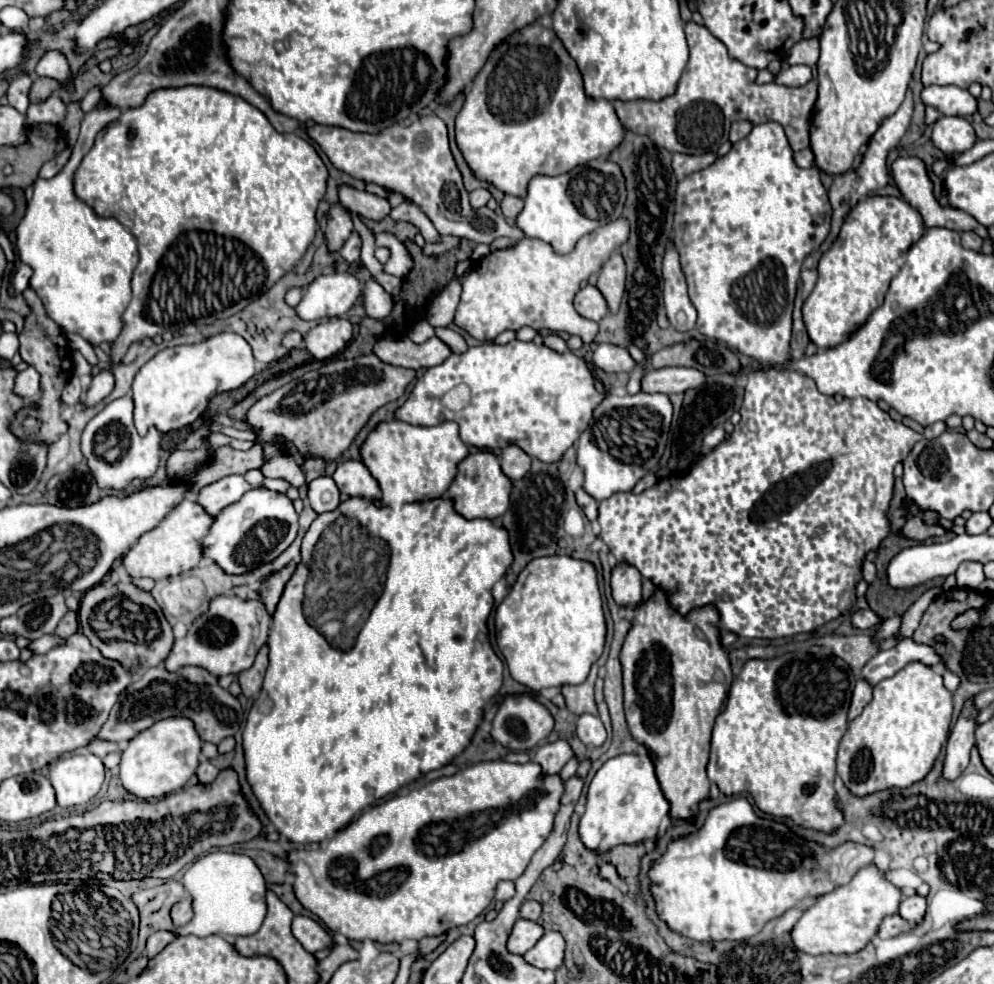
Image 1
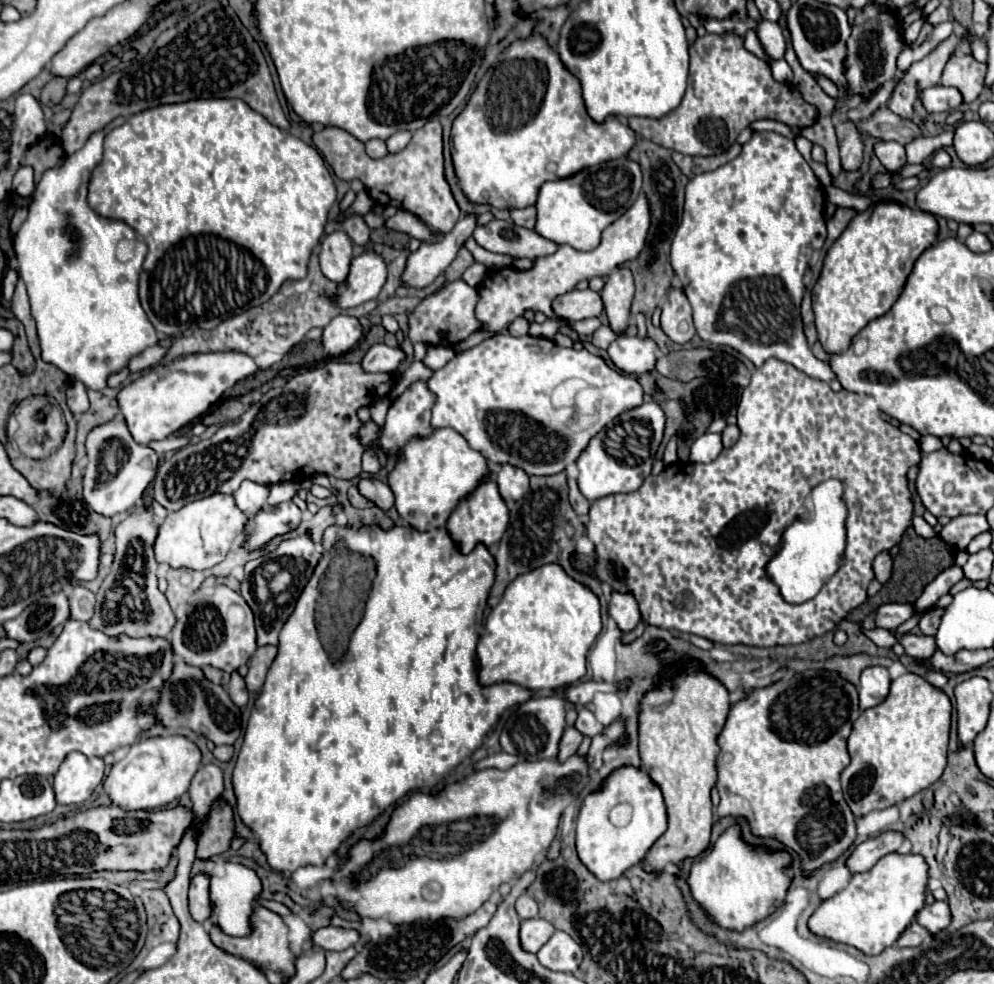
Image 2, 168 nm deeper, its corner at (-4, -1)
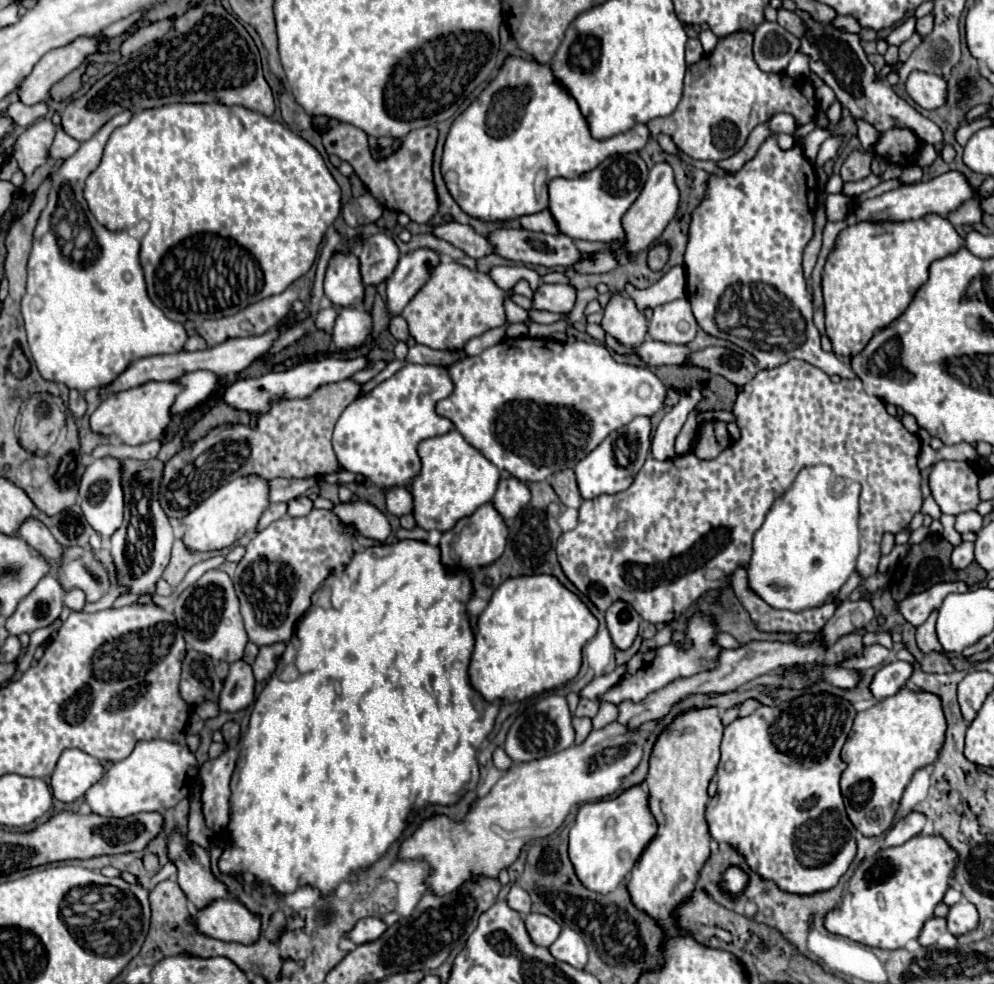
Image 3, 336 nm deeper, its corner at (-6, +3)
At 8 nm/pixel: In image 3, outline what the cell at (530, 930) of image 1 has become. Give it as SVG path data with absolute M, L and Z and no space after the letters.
M528 914L526 916L526 930L538 946L550 946L562 932L560 924L544 914Z

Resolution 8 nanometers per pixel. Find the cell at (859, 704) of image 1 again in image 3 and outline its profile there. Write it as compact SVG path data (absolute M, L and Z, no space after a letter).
M892 662L888 666L884 666L872 680L870 684L870 690L872 694L882 700L882 698L888 698L888 696L894 696L900 688L904 688L904 684L908 682L908 678L912 676L914 672L914 666L910 662Z

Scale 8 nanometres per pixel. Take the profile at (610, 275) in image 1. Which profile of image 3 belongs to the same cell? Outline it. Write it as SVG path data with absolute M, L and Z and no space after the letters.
M616 294L610 300L600 326L626 348L638 348L646 340L646 318L626 294Z

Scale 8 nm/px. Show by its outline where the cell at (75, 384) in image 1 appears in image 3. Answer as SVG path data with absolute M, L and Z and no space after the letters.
M70 390L70 400L68 400L68 408L72 412L72 416L76 420L80 420L86 414L86 400L78 390Z

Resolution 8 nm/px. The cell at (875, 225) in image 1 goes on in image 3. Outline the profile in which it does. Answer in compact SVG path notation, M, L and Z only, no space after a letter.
M926 214L918 220L906 222L852 222L846 230L840 232L834 250L830 252L824 274L822 274L822 290L824 290L824 310L826 310L826 334L832 340L834 352L840 356L856 356L860 354L872 336L892 324L908 304L918 288L928 280L928 268L934 260L950 256L964 246L964 240L958 236L954 226L938 214Z

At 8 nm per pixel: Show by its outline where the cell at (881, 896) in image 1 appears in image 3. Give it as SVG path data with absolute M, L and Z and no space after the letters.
M918 834L902 846L884 848L858 862L842 904L826 916L832 934L850 938L864 946L896 950L916 940L926 920L934 918L934 908L950 888L950 876L958 864L958 852L942 836Z

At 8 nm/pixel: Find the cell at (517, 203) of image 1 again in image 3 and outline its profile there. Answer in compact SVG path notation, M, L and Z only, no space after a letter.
M542 210L538 214L530 214L530 216L522 216L520 218L522 228L530 230L530 232L544 232L544 234L560 234L558 224L552 216L550 210Z

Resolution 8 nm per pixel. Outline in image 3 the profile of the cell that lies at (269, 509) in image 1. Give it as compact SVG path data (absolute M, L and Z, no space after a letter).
M298 496L296 500L288 502L288 514L290 516L306 516L312 508L314 508L314 504L308 496Z

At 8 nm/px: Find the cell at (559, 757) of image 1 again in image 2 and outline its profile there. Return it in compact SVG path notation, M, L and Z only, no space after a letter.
M566 728L564 734L562 734L562 740L560 740L560 746L558 746L556 760L566 762L570 756L574 756L578 752L578 746L580 746L582 738L584 736L576 728Z

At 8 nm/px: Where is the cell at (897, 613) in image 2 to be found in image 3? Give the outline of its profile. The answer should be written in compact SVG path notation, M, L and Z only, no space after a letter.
M950 582L950 584L936 584L916 596L908 596L906 600L902 600L898 604L902 616L912 624L912 626L920 626L924 624L924 620L930 616L930 612L938 610L940 604L944 602L944 598L952 592L968 592L968 586L962 582Z

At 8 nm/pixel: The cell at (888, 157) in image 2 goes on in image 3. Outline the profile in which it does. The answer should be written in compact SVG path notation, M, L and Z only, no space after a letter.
M854 120L854 124L856 124L856 128L858 128L858 140L860 140L860 144L864 146L864 148L868 148L868 146L872 146L876 140L878 140L878 130L876 128L872 128L872 124L868 124L866 120Z

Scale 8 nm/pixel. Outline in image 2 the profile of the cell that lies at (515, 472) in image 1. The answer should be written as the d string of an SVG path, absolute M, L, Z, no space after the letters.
M502 464L496 474L496 482L504 500L518 500L528 492L528 474L522 468L514 468L512 464Z

